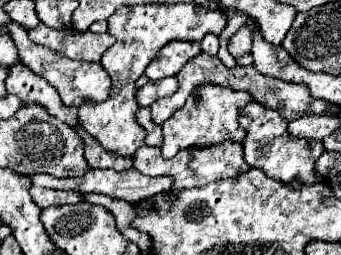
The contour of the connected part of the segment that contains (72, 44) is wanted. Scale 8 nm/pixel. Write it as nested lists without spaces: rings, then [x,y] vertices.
[[[39,23],[39,27],[29,31],[29,39],[33,43],[41,43],[53,51],[67,55],[69,59],[81,59],[81,61],[99,61],[101,55],[115,41],[109,33],[99,33],[99,35],[91,33],[91,31],[63,33],[63,31],[55,31],[43,23]]]

